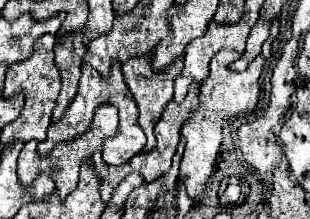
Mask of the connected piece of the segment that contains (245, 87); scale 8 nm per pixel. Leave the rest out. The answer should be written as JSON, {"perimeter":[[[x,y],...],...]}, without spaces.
{"perimeter":[[[276,16],[270,26],[270,40],[266,40],[262,46],[262,54],[258,58],[254,58],[244,72],[234,72],[228,68],[234,60],[240,58],[238,52],[234,52],[234,50],[220,50],[214,54],[214,58],[210,62],[210,76],[204,80],[204,84],[200,88],[200,96],[198,96],[200,106],[190,112],[190,118],[184,122],[184,126],[180,130],[180,134],[186,138],[186,148],[184,148],[184,156],[182,156],[182,164],[180,164],[180,178],[188,186],[190,198],[194,198],[196,202],[204,196],[206,182],[212,176],[212,170],[216,164],[216,154],[218,154],[218,148],[222,142],[224,122],[236,114],[252,112],[258,104],[258,98],[260,98],[258,78],[260,78],[266,58],[272,54],[272,42],[278,36],[278,26],[280,26],[280,20]]]}

